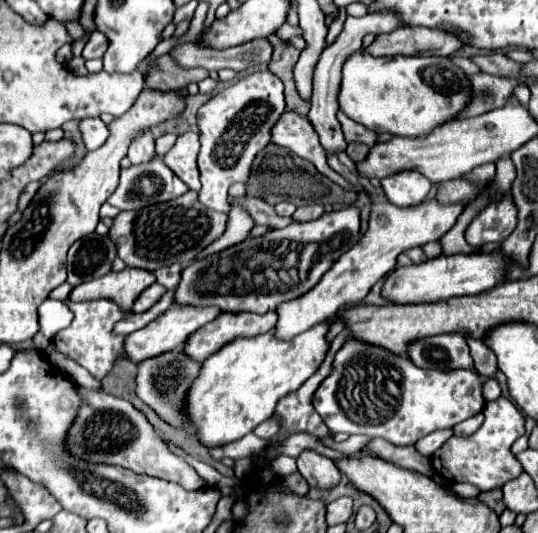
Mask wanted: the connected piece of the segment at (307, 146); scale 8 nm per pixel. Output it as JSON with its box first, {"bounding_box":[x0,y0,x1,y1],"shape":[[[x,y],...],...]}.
{"bounding_box":[273,112,353,190],"shape":[[[285,112],[281,122],[273,126],[273,142],[309,160],[319,172],[323,172],[329,180],[337,182],[341,188],[353,190],[353,186],[349,186],[349,182],[335,170],[331,170],[331,166],[327,164],[325,150],[321,148],[317,134],[313,126],[307,122],[307,118],[297,116],[297,112]]]}

